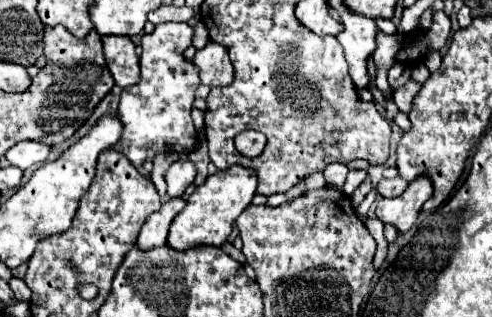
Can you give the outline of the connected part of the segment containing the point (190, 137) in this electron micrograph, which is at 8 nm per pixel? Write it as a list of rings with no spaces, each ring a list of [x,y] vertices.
[[[162,23],[156,25],[156,31],[152,35],[142,37],[142,79],[138,85],[134,85],[134,89],[122,89],[118,119],[124,125],[118,145],[114,145],[114,149],[122,151],[134,163],[134,167],[140,167],[144,159],[154,159],[164,151],[194,151],[196,129],[190,111],[200,79],[198,67],[194,67],[192,61],[184,59],[184,49],[190,45],[192,27],[186,23]]]

